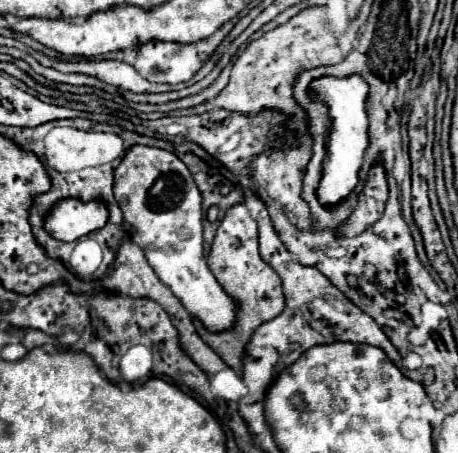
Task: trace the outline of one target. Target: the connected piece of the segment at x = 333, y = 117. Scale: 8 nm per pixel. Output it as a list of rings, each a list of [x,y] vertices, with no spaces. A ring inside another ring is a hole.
[[[348,75],[348,77],[318,77],[308,85],[312,99],[322,101],[328,107],[330,117],[330,131],[326,139],[326,157],[322,161],[322,177],[316,189],[316,197],[322,207],[332,209],[342,199],[346,199],[356,183],[358,183],[358,171],[362,167],[364,151],[368,149],[368,113],[366,113],[366,99],[368,99],[368,83],[360,75]]]

